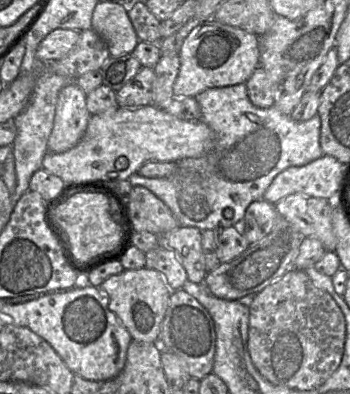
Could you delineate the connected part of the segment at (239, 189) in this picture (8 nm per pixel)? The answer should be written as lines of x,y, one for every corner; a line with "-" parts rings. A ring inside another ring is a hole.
244,83
207,89
195,99
201,108
201,121
214,133
212,148
201,157
176,162
178,171
172,177
147,178
135,173
128,179
132,187
145,187
162,200
181,227
219,231
233,226
244,218
252,202
263,199
265,191
279,173
289,167
307,165
324,155
319,142
321,119
318,114
308,121
297,122
274,106
258,108
249,100
-
179,169
197,172
201,176
201,186
206,187
210,214
202,221
190,219
179,206

